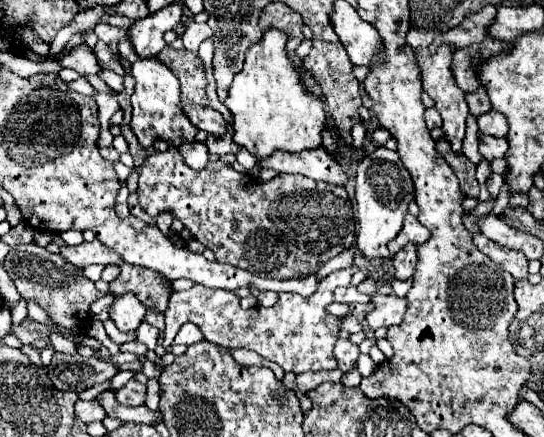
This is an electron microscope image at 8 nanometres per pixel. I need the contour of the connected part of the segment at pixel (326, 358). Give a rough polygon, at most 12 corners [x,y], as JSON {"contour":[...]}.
{"contour":[[356,265],[310,297],[242,309],[234,291],[174,291],[164,347],[192,321],[222,347],[284,371],[334,369],[338,317],[326,307]]}

